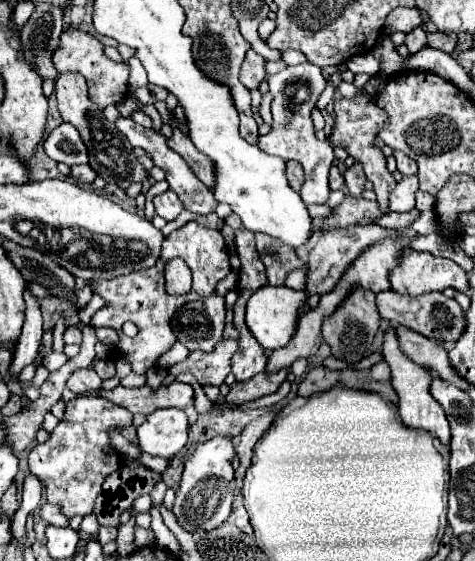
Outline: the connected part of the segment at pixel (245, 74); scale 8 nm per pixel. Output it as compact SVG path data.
M250 50L246 54L246 60L242 64L242 72L240 72L240 80L242 84L246 84L248 90L256 90L260 88L262 80L266 78L266 60L262 56L258 56L254 50Z

